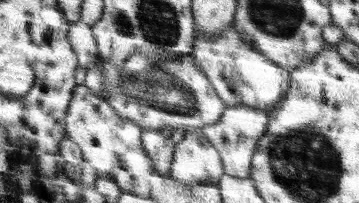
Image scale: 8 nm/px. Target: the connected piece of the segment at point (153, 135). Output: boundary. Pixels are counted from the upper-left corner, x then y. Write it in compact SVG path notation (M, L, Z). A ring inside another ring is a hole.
M141 130L140 138L153 170L158 175L170 175L174 148L177 143L171 137L160 134L160 130Z

